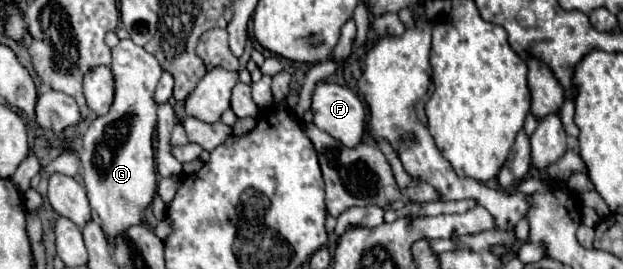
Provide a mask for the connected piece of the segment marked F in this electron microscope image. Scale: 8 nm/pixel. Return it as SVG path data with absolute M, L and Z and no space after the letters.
M321 82L315 88L313 94L313 124L321 130L325 130L327 134L331 134L335 140L339 140L343 146L347 148L355 148L361 144L363 136L365 136L365 124L367 124L367 110L365 104L361 102L361 98L357 96L357 92L353 92L351 88L333 84L333 82Z

